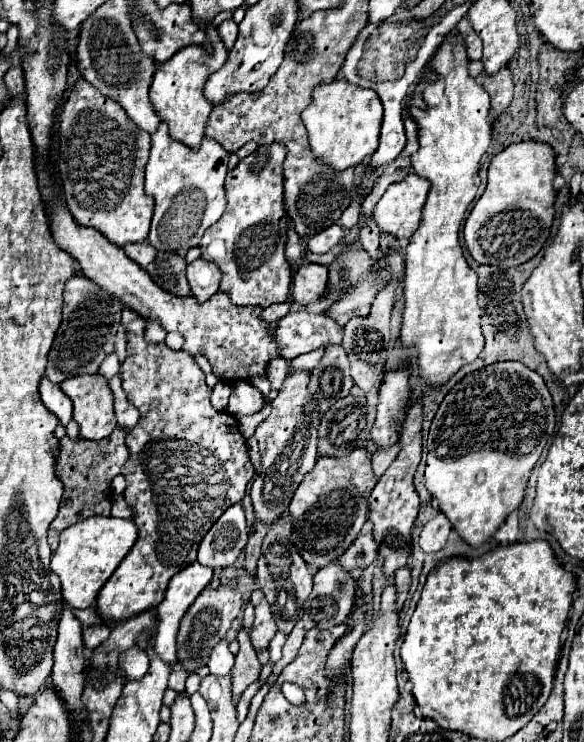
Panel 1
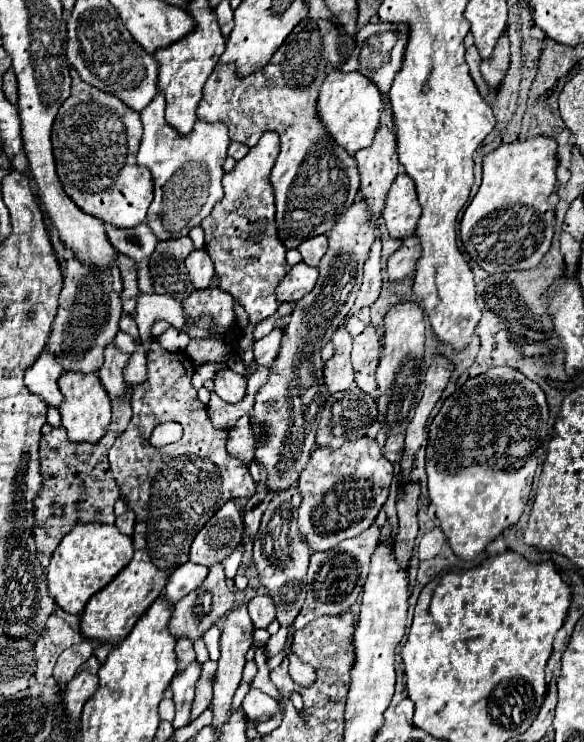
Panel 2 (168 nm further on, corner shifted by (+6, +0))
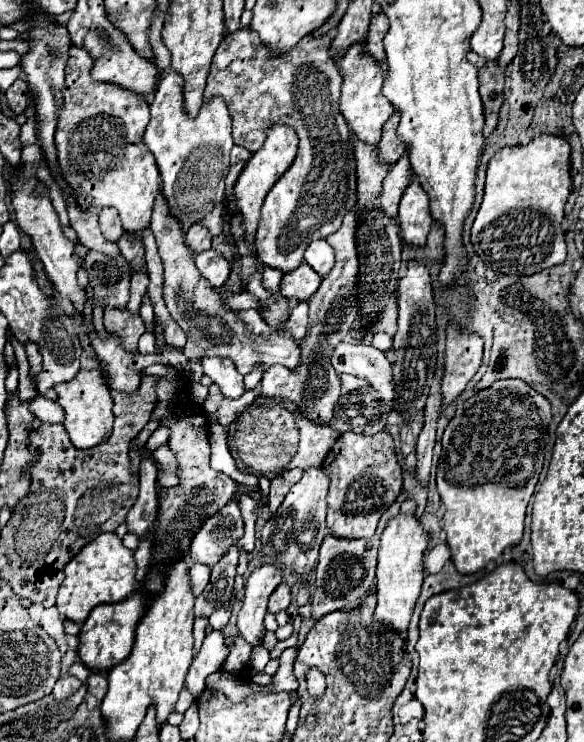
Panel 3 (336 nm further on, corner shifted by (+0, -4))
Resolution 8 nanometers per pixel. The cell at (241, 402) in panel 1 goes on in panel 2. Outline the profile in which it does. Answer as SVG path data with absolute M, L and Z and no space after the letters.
M224 368L214 378L214 392L224 402L236 404L236 402L240 402L246 396L246 376L244 374L236 374L236 372Z

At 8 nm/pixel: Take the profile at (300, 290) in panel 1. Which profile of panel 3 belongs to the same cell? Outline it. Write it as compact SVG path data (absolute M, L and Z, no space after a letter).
M302 262L296 270L282 276L280 294L302 302L302 300L308 300L318 290L320 282L322 282L322 278L306 262Z

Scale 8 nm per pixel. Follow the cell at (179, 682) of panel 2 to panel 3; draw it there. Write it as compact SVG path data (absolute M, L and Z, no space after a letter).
M220 630L206 634L202 648L194 654L194 662L190 664L190 670L186 676L186 688L194 696L200 696L200 692L206 688L204 684L206 676L216 672L226 660L226 656L228 656L228 648L224 644L224 634Z

